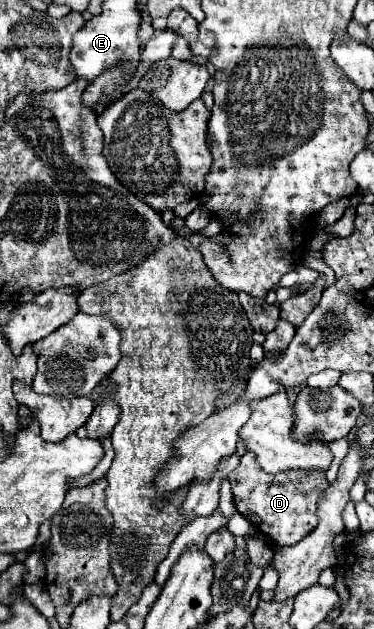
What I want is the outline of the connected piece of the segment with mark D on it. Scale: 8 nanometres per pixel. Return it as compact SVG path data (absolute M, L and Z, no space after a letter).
M246 451L240 465L228 475L228 479L232 483L238 513L244 515L274 545L294 545L316 527L316 503L330 485L325 472L314 471L313 476L301 470L276 475L260 471L260 467L256 467L256 457L250 451Z

